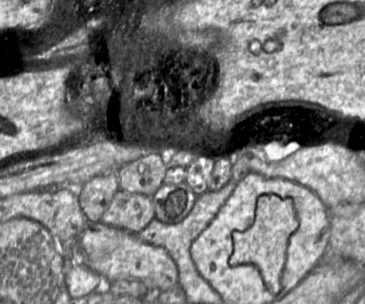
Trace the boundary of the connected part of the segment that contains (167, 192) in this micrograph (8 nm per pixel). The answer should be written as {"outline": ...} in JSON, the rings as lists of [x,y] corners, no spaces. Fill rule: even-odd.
{"outline":[[[185,181],[179,184],[163,183],[151,197],[155,218],[165,224],[176,224],[189,214],[197,197]]]}

